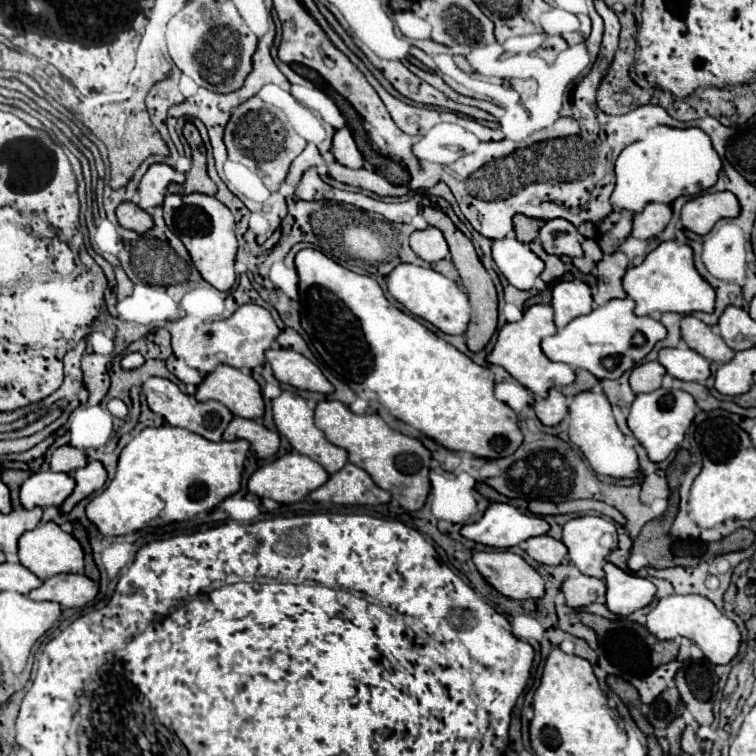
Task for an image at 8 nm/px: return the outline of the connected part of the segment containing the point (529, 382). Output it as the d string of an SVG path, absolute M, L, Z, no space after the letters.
M532 305L524 317L516 323L506 323L496 339L496 345L492 349L492 353L486 357L488 363L500 365L504 367L518 383L522 383L526 389L530 389L532 393L546 397L546 393L552 387L564 387L570 385L576 375L572 377L572 367L566 363L554 363L550 361L542 349L540 343L546 335L554 335L556 333L556 325L554 325L554 309L550 305Z

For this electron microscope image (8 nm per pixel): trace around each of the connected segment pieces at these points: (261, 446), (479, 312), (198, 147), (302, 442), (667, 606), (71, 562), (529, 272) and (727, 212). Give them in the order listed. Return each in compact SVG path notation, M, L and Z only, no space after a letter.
M234 417L230 421L228 429L224 431L224 439L226 441L246 439L250 443L252 455L256 455L258 459L272 457L280 447L278 433L266 429L262 423L258 423L254 419L244 419L244 417Z
M424 207L422 215L424 215L424 219L426 219L430 225L438 227L438 229L444 233L444 237L446 237L446 241L448 241L448 247L450 247L452 261L454 261L454 265L456 265L460 277L462 277L464 287L468 289L468 297L470 297L470 305L472 305L472 319L470 319L470 325L468 325L468 331L466 331L466 341L468 341L470 351L478 353L480 349L486 347L486 343L490 341L490 337L492 337L494 331L496 331L496 323L498 323L498 297L496 297L496 287L494 287L494 283L492 283L488 271L486 271L484 265L480 263L472 241L452 223L452 219L450 219L446 213L442 213L442 211L438 211L438 209L432 209L432 207Z
M186 121L182 133L188 139L188 145L192 149L192 167L186 173L186 183L184 185L172 183L172 185L168 185L168 191L170 193L180 193L180 195L186 195L186 193L214 195L218 187L206 173L206 147L202 143L202 137L200 137L196 125L192 121Z
M282 391L282 395L272 401L272 411L274 411L274 423L276 423L278 433L284 435L284 437L290 441L290 445L292 445L298 453L312 457L312 459L314 459L316 463L320 463L330 475L336 473L336 471L340 471L340 469L346 465L346 461L348 461L346 449L332 445L332 443L324 437L324 433L314 425L314 411L308 407L308 403L306 403L304 397L294 395L292 391Z
M672 595L660 599L658 605L648 613L646 627L658 639L688 637L704 651L706 659L710 659L714 665L730 663L736 657L742 641L738 625L732 619L728 619L724 613L720 613L716 605L702 595Z
M42 523L36 529L24 533L18 541L18 557L20 563L42 581L58 573L78 573L84 569L84 551L80 543L70 533L64 533L56 523Z
M498 239L492 245L492 257L502 271L502 275L516 287L516 289L532 289L536 277L544 271L544 261L532 253L526 243L518 239Z
M730 191L722 193L704 193L684 203L682 207L682 223L686 229L706 235L716 221L726 217L738 217L740 203L736 195Z

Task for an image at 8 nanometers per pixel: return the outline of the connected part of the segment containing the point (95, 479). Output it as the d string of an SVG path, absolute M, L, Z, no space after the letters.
M90 461L86 467L74 471L74 479L76 479L76 489L62 503L62 507L60 507L62 515L68 515L76 503L80 503L82 499L90 497L98 489L102 489L102 485L106 483L106 469L102 467L100 461Z

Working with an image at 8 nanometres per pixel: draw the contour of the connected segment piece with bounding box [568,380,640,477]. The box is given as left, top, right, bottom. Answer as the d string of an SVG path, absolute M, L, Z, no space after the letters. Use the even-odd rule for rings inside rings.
M602 381L580 395L574 397L570 405L570 425L568 425L568 437L574 445L580 447L584 457L588 459L590 467L598 475L608 475L608 477L634 477L640 471L638 465L638 455L632 447L624 445L624 433L618 429L610 401L606 399L606 393L602 389Z

